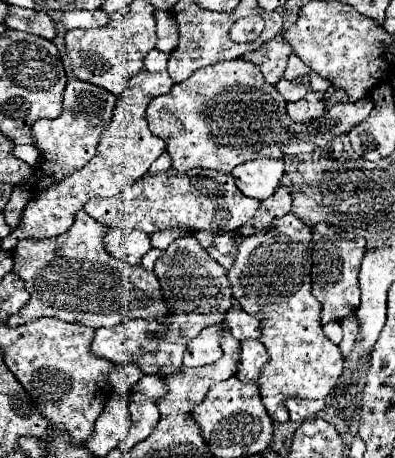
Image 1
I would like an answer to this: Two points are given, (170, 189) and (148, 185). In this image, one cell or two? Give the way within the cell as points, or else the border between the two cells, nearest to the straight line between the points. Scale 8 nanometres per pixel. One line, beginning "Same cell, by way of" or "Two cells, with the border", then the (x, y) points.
Same cell, by way of (157, 193)

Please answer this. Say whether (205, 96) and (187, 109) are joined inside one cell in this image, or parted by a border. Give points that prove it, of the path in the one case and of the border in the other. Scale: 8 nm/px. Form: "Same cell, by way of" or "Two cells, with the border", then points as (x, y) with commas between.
Same cell, by way of (197, 104)

